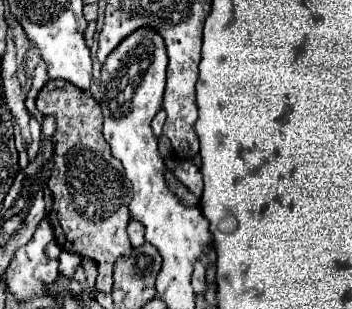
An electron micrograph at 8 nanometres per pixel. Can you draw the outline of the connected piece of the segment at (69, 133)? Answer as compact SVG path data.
M49 81L37 97L37 109L57 117L55 169L47 183L53 195L49 221L55 241L69 253L93 259L99 267L97 291L111 293L115 261L131 255L127 237L131 181L125 177L123 165L111 155L109 143L101 133L101 105L67 81Z

